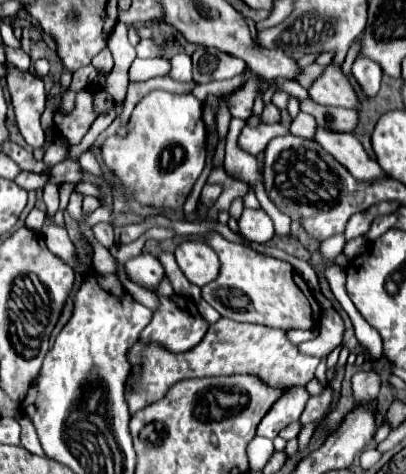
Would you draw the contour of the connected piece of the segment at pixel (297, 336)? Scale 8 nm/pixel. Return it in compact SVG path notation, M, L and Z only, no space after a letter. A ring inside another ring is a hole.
M291 329L286 332L286 336L288 340L295 345L300 344L301 342L312 340L317 338L319 332L315 332L314 330L296 330Z

